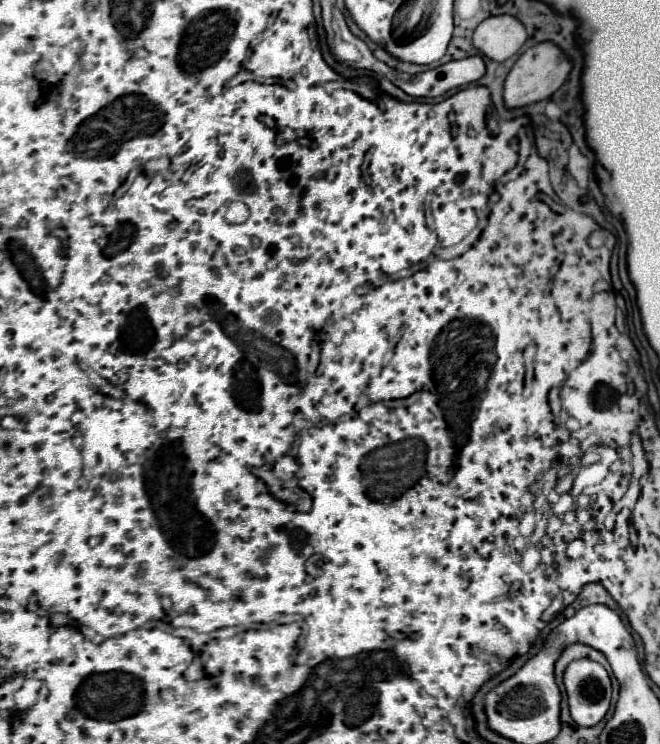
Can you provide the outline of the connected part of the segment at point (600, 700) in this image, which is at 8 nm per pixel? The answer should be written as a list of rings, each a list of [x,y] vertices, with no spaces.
[[[590,659],[572,661],[564,669],[570,717],[580,727],[592,727],[604,719],[610,707],[612,685],[606,669]]]

